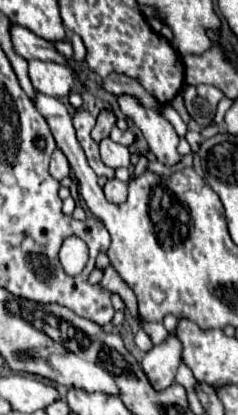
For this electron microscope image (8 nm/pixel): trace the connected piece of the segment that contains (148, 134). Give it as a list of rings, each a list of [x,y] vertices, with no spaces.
[[[129,95],[119,97],[119,107],[141,129],[151,153],[159,163],[177,165],[181,161],[181,155],[177,151],[179,137],[167,119],[163,119],[155,111],[141,107],[135,99],[129,99]]]

